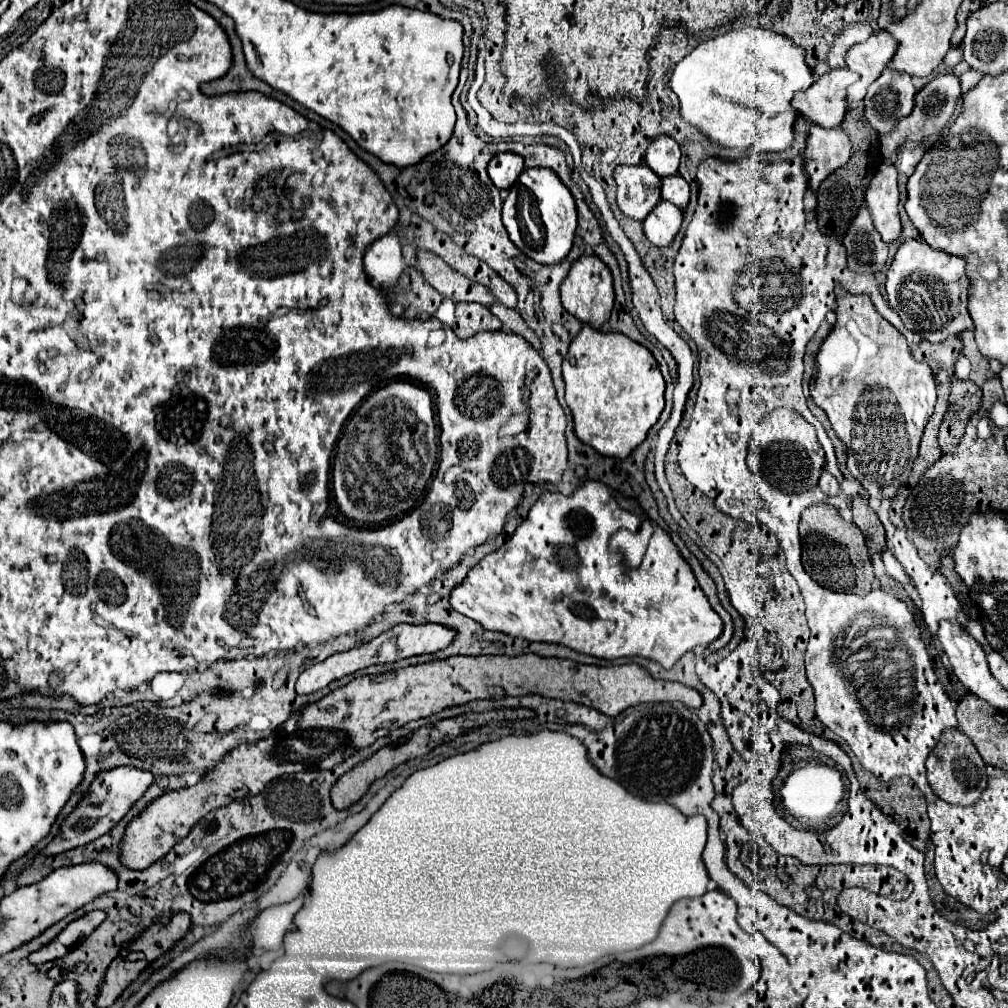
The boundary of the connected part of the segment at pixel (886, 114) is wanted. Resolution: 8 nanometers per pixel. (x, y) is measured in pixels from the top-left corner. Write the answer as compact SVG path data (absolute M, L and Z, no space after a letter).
M885 69L881 77L867 89L865 117L877 133L893 129L895 121L907 117L913 109L915 87L911 75L895 69Z

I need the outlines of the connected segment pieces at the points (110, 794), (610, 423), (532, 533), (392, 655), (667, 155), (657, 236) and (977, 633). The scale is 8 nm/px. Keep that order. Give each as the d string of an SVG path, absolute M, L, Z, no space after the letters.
M115 767L99 773L91 783L91 791L83 797L83 801L63 819L59 833L55 839L41 851L41 855L55 855L59 851L69 851L81 845L91 843L93 839L105 835L111 827L119 823L119 819L129 811L129 807L145 793L145 789L153 783L153 773L135 769L135 767Z
M583 325L581 333L571 341L569 353L563 361L563 379L565 401L575 421L575 435L607 457L625 459L639 443L643 443L649 429L659 421L659 415L665 405L665 379L659 371L655 357L643 345L631 341L623 333L603 333L589 325Z
M599 481L583 483L569 497L561 493L543 493L531 507L527 519L515 529L513 537L497 551L485 555L469 569L467 577L451 589L451 607L479 621L485 629L501 631L511 637L561 643L579 653L609 661L639 655L671 669L683 653L715 641L723 631L723 621L711 609L689 563L661 527L655 525L655 533L639 569L623 569L615 563L615 557L607 551L609 537L619 527L637 531L639 523L641 519L621 509L613 491Z
M427 623L427 625L395 625L393 629L381 633L379 637L371 639L365 645L359 645L359 647L343 651L343 653L335 653L335 655L327 657L325 661L315 663L309 669L305 669L297 679L297 693L309 695L313 691L319 691L319 689L327 687L331 681L341 679L345 675L351 675L351 673L355 673L359 669L369 667L369 665L393 663L393 661L413 657L413 655L423 655L423 653L437 653L437 651L445 649L451 643L451 639L455 639L455 629L447 629L445 625L435 625L435 623Z
M661 135L661 137L655 137L651 141L651 145L647 149L645 163L659 177L667 177L667 175L677 175L679 159L681 159L679 143L673 137L669 137L669 135Z
M659 201L659 205L643 221L643 231L647 239L657 247L667 247L673 243L683 223L683 211L669 201Z
M968 617L967 626L970 630L970 634L983 645L983 649L985 649L985 651L991 651L989 643L987 643L987 639L985 639L985 631L982 624L977 620L972 620Z

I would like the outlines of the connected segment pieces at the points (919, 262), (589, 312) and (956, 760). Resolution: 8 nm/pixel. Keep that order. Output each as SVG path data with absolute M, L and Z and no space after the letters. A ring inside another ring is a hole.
M925 239L905 241L887 269L887 295L891 307L909 331L919 333L931 343L941 343L949 335L973 329L973 321L967 313L967 291L969 277L965 273L965 261L929 247Z
M581 255L571 265L569 275L561 283L561 301L563 301L563 307L573 317L599 329L609 319L611 309L613 309L613 301L615 301L613 277L611 277L611 271L607 269L607 265L603 261L599 261L599 257L595 257L595 255Z
M959 729L943 731L939 743L927 757L927 779L935 795L951 805L971 805L981 797L981 791L987 787L985 763L977 753L973 741Z

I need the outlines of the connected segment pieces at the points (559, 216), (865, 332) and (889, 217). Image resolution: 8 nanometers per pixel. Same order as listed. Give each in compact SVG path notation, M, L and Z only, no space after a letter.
M527 167L503 203L503 225L509 239L531 259L551 265L561 261L571 245L577 231L577 209L569 189L559 177L547 167Z
M845 291L839 293L835 313L837 323L823 339L817 353L817 367L809 383L809 393L813 403L827 413L837 437L845 443L849 473L871 493L871 497L895 497L897 491L907 483L913 461L919 453L923 429L933 413L937 399L933 373L927 363L913 359L905 335L875 311L867 295L851 295Z
M881 163L865 191L865 209L871 213L873 225L885 243L891 243L901 233L899 219L899 189L897 169L893 163Z

